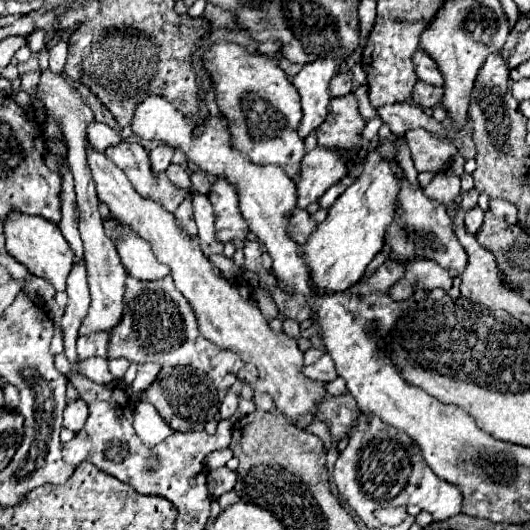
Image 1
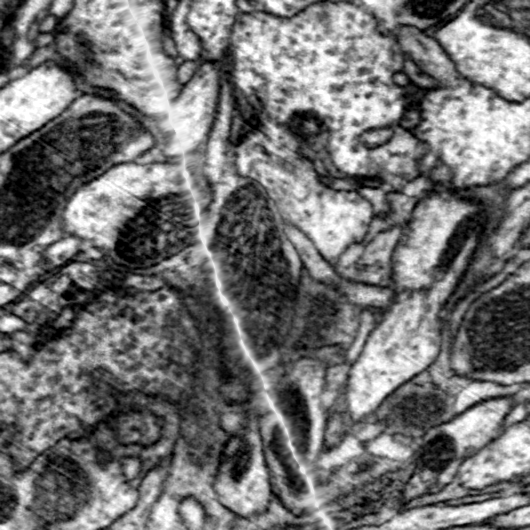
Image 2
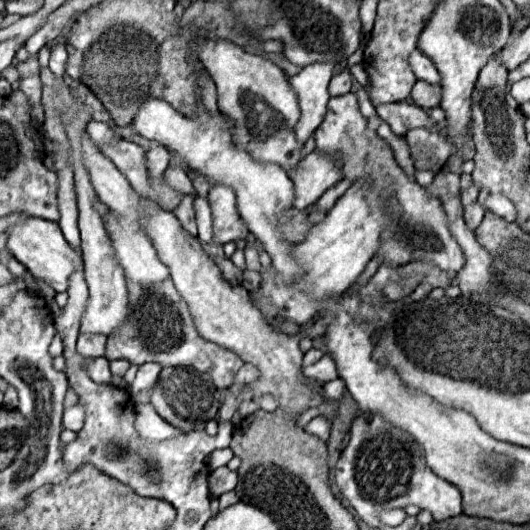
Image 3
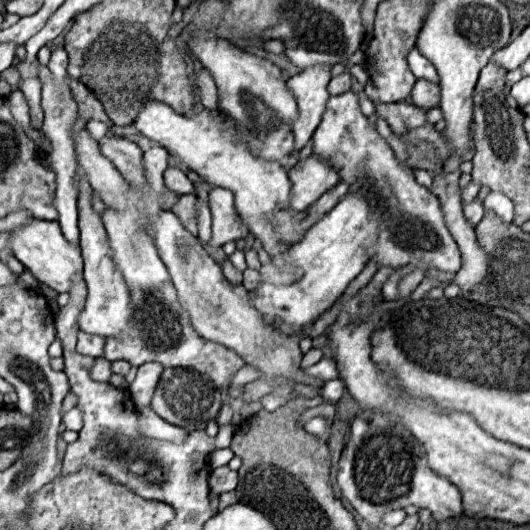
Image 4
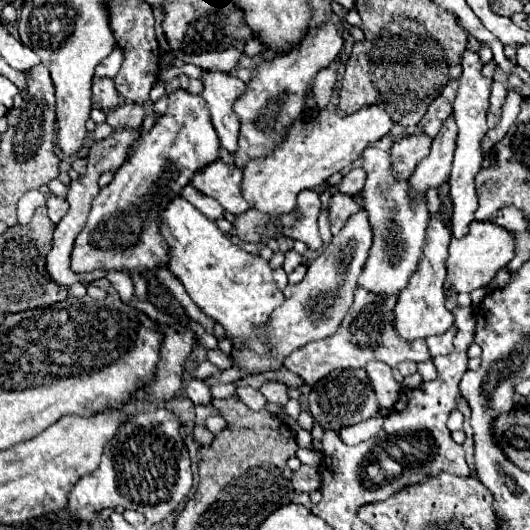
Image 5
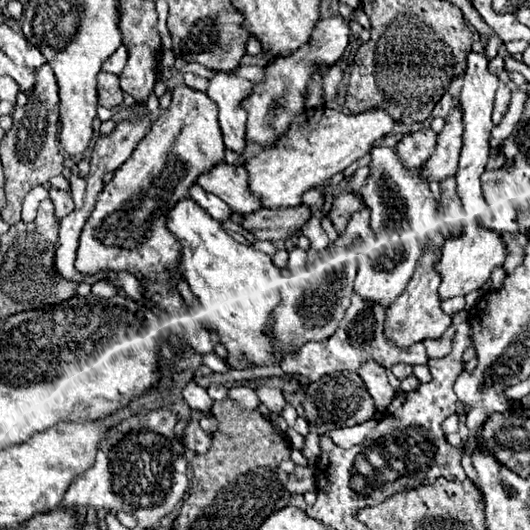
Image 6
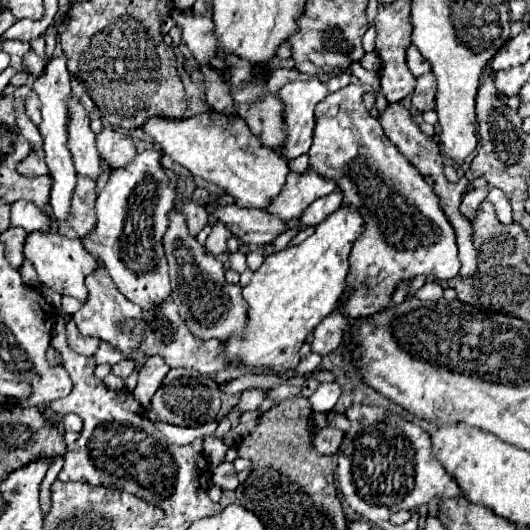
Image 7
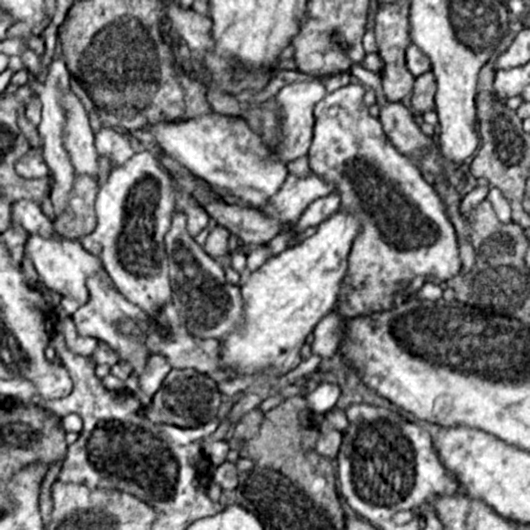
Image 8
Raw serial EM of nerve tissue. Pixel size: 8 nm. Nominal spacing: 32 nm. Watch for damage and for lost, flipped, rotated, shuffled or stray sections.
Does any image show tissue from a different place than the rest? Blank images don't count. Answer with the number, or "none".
2

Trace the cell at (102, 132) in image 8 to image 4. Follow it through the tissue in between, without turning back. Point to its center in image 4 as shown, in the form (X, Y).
(128, 157)

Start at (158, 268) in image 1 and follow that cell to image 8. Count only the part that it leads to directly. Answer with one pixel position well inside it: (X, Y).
(134, 211)

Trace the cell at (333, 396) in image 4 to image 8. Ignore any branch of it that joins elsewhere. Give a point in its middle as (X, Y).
(324, 398)

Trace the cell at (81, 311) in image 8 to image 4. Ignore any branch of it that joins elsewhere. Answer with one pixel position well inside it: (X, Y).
(107, 313)

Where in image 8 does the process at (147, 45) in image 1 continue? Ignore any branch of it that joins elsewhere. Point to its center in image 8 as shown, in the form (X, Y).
(113, 45)

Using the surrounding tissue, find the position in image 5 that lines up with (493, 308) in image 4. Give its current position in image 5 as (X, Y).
(36, 308)

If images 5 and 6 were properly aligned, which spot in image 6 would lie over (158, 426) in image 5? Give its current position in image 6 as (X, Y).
(153, 428)

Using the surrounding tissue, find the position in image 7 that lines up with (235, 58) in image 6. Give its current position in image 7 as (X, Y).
(299, 60)

